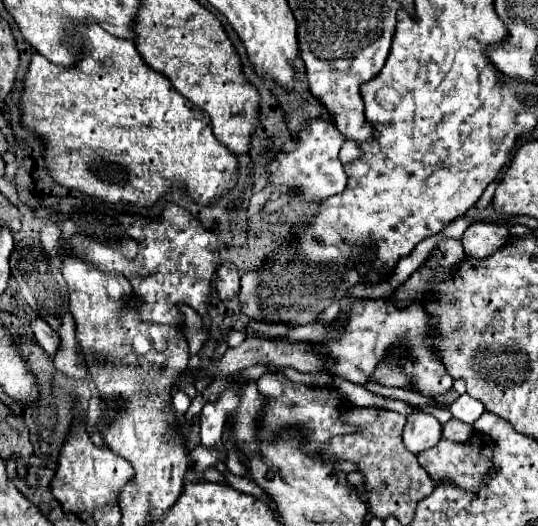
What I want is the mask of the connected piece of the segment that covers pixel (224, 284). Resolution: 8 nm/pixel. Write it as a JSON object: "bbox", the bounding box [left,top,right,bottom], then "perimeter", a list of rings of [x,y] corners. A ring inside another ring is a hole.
{"bbox":[214,263,240,299],"perimeter":[[[222,263],[216,271],[216,279],[214,279],[216,291],[220,295],[220,299],[234,299],[238,297],[238,289],[240,289],[240,271],[236,269],[236,265],[232,263]]]}

